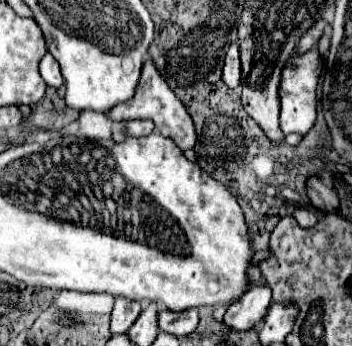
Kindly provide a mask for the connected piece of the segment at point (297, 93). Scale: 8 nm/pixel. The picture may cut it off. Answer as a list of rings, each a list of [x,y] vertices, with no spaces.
[[[316,49],[310,53],[304,53],[302,57],[292,57],[292,63],[282,69],[280,129],[284,135],[288,133],[306,135],[312,129],[316,121],[316,85],[318,85],[320,73],[322,73],[322,57],[318,55]]]

